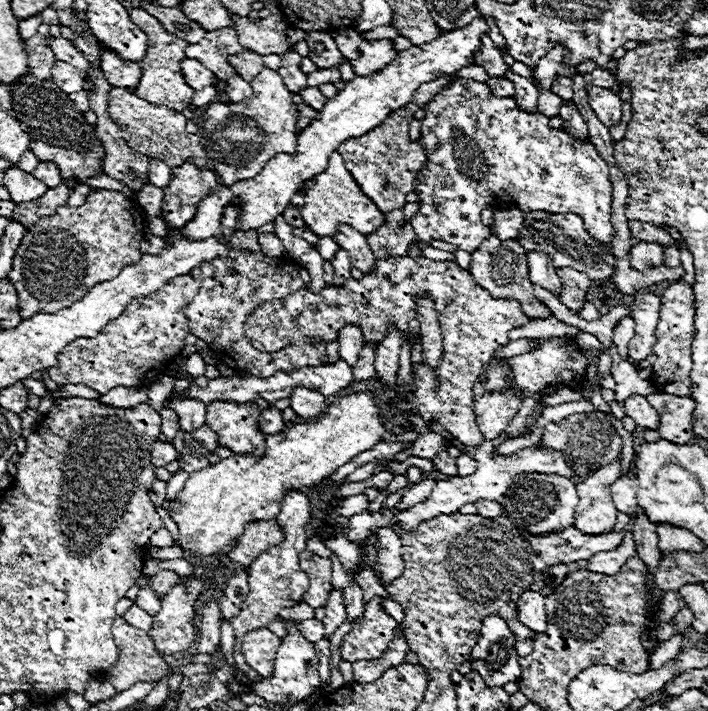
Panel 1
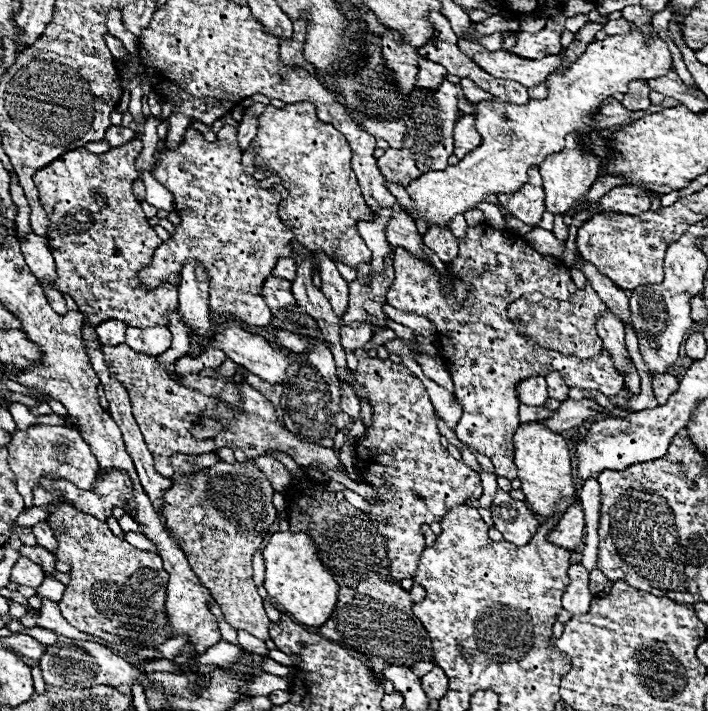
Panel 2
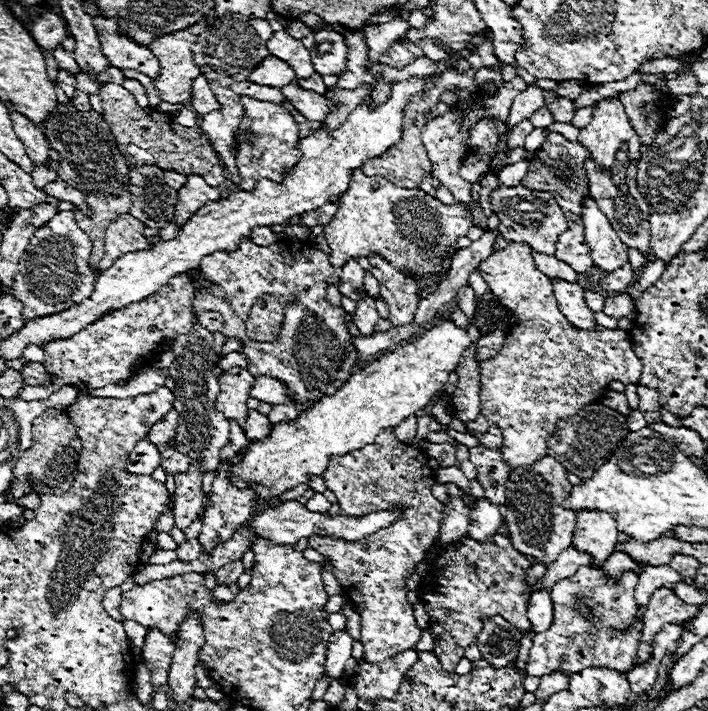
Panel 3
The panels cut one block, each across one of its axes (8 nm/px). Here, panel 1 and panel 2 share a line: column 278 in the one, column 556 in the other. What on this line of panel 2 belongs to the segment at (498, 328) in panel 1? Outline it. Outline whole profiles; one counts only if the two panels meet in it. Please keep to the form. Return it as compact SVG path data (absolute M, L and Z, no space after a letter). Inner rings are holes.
M586 282L586 286L578 288L578 292L574 292L574 298L570 298L570 300L552 300L552 298L542 296L540 292L524 296L522 316L526 314L526 318L522 318L522 322L526 322L526 324L522 324L520 328L526 330L522 334L534 338L540 346L554 348L562 354L574 354L574 356L586 360L586 358L600 356L600 352L602 352L602 340L596 334L594 324L606 312L608 312L606 304L602 304L598 300L596 292Z

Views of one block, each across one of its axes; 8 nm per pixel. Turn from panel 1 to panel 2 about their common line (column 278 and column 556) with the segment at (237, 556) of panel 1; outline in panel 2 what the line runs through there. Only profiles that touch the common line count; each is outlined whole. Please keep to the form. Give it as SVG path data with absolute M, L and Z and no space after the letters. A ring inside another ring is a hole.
M574 502L562 516L562 520L554 526L554 530L548 534L548 540L552 544L558 544L566 550L576 550L582 546L584 536L584 508L580 502Z

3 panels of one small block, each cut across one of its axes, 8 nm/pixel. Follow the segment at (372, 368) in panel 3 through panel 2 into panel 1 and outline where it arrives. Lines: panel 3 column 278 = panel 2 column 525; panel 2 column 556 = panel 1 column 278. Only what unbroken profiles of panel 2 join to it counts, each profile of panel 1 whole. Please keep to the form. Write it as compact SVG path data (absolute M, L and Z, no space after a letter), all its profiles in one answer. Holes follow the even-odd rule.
M370 390L338 396L326 408L326 412L314 422L294 424L280 434L268 434L264 458L256 460L252 454L230 456L226 460L220 460L214 466L208 466L206 470L192 472L190 480L186 482L178 498L170 502L170 510L168 510L170 518L176 522L180 530L176 546L192 552L198 558L214 556L232 540L240 538L246 524L254 520L274 520L280 514L280 504L282 504L282 498L288 494L288 490L300 490L304 486L310 488L320 484L322 478L328 478L340 466L350 462L354 456L358 456L364 450L370 450L374 444L380 442L380 436L386 432L386 428L380 422L380 412L382 412L380 404L374 400L374 394Z

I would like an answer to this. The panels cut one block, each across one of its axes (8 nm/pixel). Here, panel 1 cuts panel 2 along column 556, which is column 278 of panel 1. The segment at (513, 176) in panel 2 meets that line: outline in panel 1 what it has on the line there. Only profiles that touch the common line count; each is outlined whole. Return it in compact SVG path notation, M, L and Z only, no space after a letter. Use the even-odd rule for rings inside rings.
M264 68L250 84L250 98L238 104L212 102L204 112L204 150L212 160L214 172L224 184L254 178L278 152L296 152L298 108L292 102L292 92L286 88L280 74L276 70Z

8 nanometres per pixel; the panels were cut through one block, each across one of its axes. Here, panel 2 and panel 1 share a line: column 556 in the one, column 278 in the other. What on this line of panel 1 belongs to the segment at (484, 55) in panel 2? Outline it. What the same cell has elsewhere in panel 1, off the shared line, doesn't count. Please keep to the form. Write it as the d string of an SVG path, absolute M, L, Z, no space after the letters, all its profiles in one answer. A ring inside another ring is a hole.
M244 50L236 56L230 56L230 64L236 68L236 72L244 78L244 80L252 80L254 76L260 74L262 68L272 68L278 70L280 68L280 56L278 54L268 54L268 56L260 56L252 50Z

